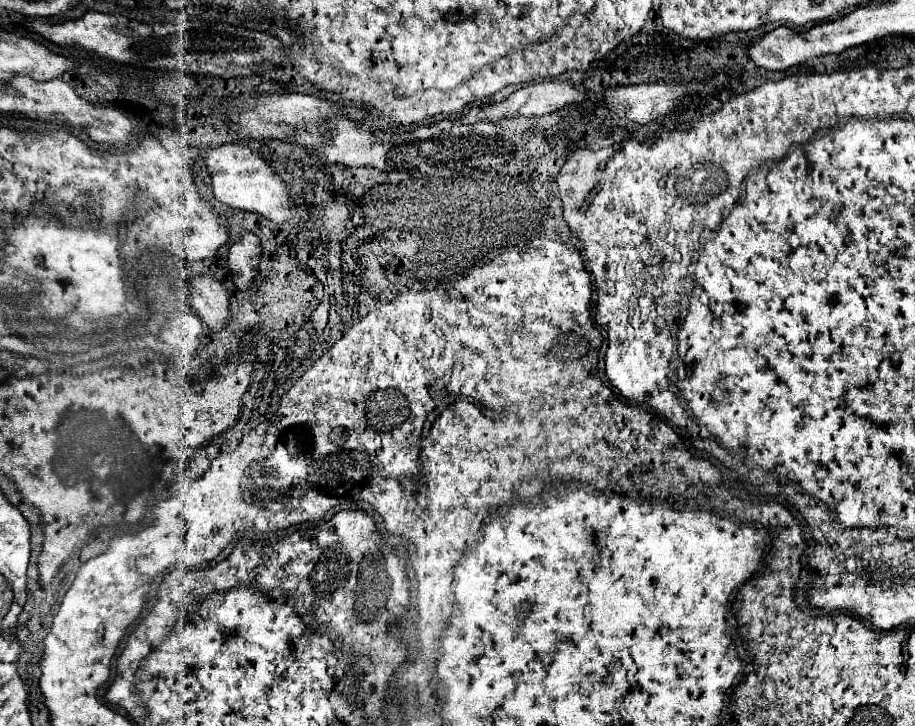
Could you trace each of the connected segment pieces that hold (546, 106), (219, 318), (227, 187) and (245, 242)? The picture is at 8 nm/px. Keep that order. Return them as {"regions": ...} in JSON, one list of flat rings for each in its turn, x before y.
{"regions":[[[554,80,554,82,538,82,538,84,530,84,526,88,520,88,516,90,514,94,510,94,506,100,498,102,498,104,478,104,478,106,472,106,470,112,466,116,462,116,460,120,440,120,440,122,434,122,434,126,442,128,442,130,450,130,454,124,476,124,478,120,490,120,490,122,500,122,504,118,516,118,516,116,544,116,544,114,550,114,566,104,572,104,572,102,582,102,586,100,586,92,578,92,570,82,560,82,560,80]],[[198,276,190,284,190,306,210,328,210,332,222,332,230,322,228,290,212,276]],[[224,144,220,148,212,148,208,150,206,166,212,176,212,190,218,202,224,202,238,210,258,212,276,224,284,224,292,218,294,200,290,198,286,184,250,146]],[[244,234,242,240,238,240,230,246,228,264,234,272,232,280,238,290,246,290,252,286,254,278,258,276,260,258,262,258,260,238,254,234]]]}

